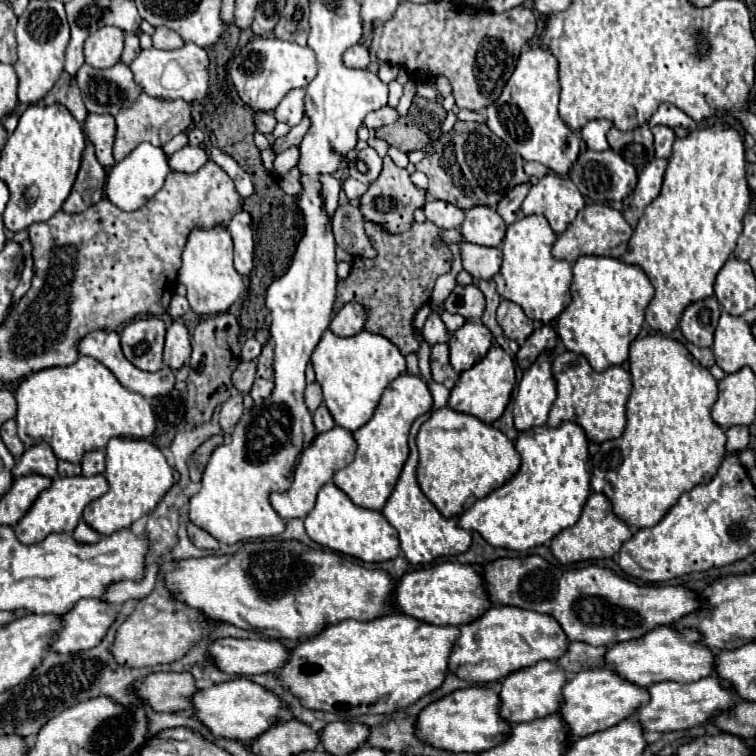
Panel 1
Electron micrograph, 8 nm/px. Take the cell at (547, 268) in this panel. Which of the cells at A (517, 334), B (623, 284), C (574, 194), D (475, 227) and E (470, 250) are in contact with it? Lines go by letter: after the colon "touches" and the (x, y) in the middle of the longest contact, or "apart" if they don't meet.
A: touches (521, 309)
B: touches (569, 291)
C: touches (545, 219)
D: touches (504, 235)
E: touches (501, 262)

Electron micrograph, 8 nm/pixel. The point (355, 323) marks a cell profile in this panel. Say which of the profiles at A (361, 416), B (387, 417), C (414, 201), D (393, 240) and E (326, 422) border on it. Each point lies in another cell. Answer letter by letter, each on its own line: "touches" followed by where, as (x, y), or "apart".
A: touches (345, 336)
B: apart
C: apart
D: touches (357, 303)
E: apart

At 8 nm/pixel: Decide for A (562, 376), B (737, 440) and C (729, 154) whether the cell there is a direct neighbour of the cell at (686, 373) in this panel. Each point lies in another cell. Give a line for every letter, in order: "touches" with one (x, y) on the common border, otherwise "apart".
A: touches (625, 412)
B: touches (725, 441)
C: touches (660, 333)

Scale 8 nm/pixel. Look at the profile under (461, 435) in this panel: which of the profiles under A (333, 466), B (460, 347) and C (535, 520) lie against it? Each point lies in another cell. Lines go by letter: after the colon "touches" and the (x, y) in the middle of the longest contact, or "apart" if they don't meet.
A: apart
B: apart
C: touches (500, 485)

